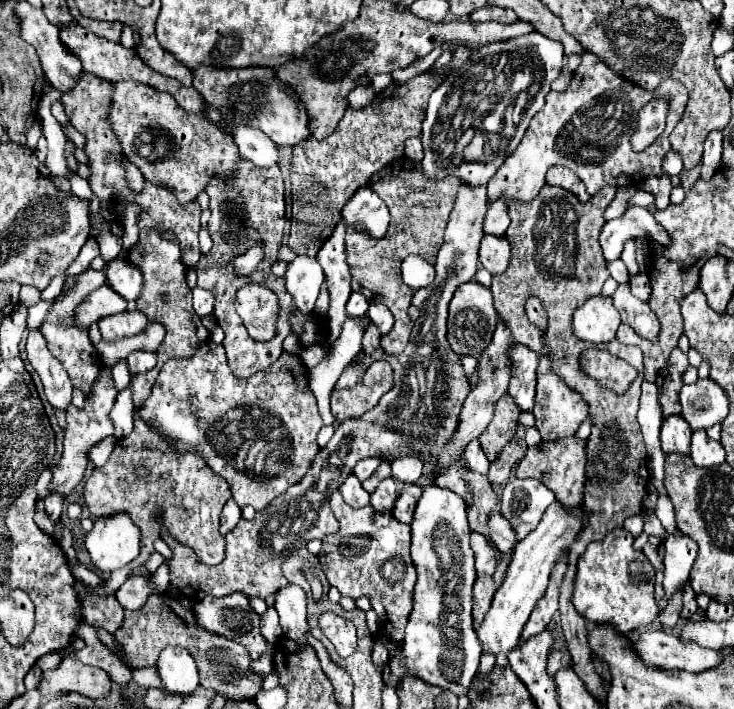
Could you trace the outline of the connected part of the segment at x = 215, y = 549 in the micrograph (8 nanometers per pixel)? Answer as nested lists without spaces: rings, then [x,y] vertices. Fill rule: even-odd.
[[[135,418],[134,430],[130,432],[130,436],[124,436],[116,442],[108,462],[102,468],[94,468],[92,476],[84,484],[84,502],[86,502],[88,512],[92,512],[94,518],[126,512],[132,518],[132,522],[140,528],[142,538],[140,538],[140,556],[132,560],[130,564],[126,564],[126,568],[120,568],[118,572],[114,572],[108,580],[104,580],[102,586],[88,586],[77,581],[75,590],[80,600],[86,594],[112,596],[124,584],[124,580],[132,574],[132,570],[142,566],[148,560],[148,556],[154,552],[152,548],[154,540],[160,538],[156,512],[164,514],[164,524],[172,532],[172,536],[180,544],[190,546],[202,564],[214,566],[224,558],[226,540],[224,536],[220,536],[218,528],[220,528],[222,506],[232,498],[230,486],[224,480],[220,480],[220,476],[214,474],[198,454],[164,450],[154,456],[154,440],[168,440],[168,438],[158,434],[156,428],[148,426],[144,420]],[[136,464],[144,464],[150,470],[148,480],[134,480]],[[176,484],[180,484],[182,492],[176,492],[178,490]]]

